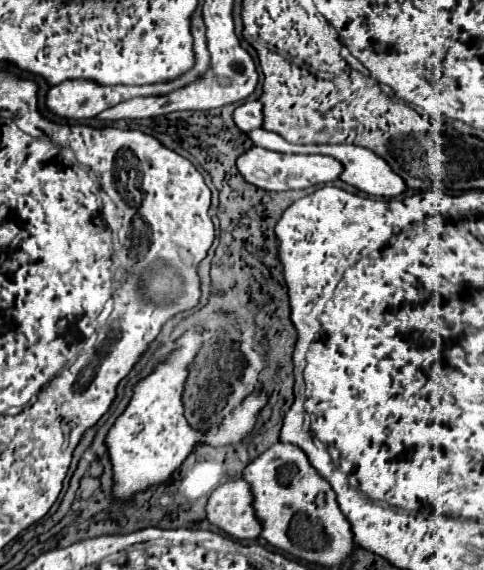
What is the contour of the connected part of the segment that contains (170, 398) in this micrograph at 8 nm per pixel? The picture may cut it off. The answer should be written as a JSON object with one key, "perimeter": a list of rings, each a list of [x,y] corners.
{"perimeter":[[[188,331],[178,339],[180,349],[174,357],[166,363],[158,365],[152,375],[142,379],[134,387],[134,397],[126,411],[116,419],[116,425],[108,431],[106,445],[108,455],[114,467],[114,497],[116,499],[130,499],[136,491],[144,491],[150,485],[164,483],[170,475],[184,463],[184,459],[192,453],[196,443],[210,443],[210,445],[230,445],[242,441],[256,423],[258,411],[266,405],[266,395],[256,393],[244,399],[240,407],[236,407],[216,429],[206,433],[196,433],[184,419],[182,411],[182,391],[184,381],[188,375],[188,365],[194,359],[196,351],[200,349],[202,341],[206,339],[206,331],[196,333]]]}

